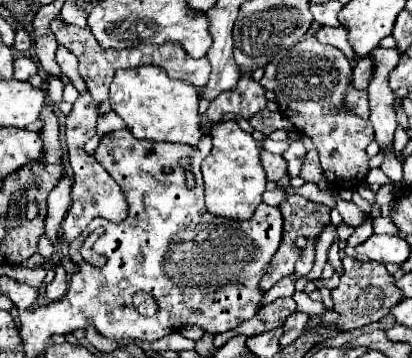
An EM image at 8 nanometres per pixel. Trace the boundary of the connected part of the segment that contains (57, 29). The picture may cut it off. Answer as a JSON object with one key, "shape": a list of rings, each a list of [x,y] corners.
{"shape":[[[60,19],[52,21],[50,27],[52,27],[52,33],[56,35],[58,43],[64,45],[66,49],[70,49],[70,51],[78,57],[80,75],[82,75],[82,79],[86,81],[86,87],[88,87],[88,91],[92,93],[92,97],[94,97],[96,103],[102,103],[102,101],[108,99],[108,87],[110,87],[110,83],[112,83],[112,77],[114,77],[114,71],[116,71],[116,69],[128,69],[128,67],[132,67],[132,65],[140,65],[140,63],[132,61],[132,57],[128,57],[128,55],[130,55],[128,49],[122,49],[122,51],[102,49],[88,27],[72,27],[72,25],[62,23]]]}

